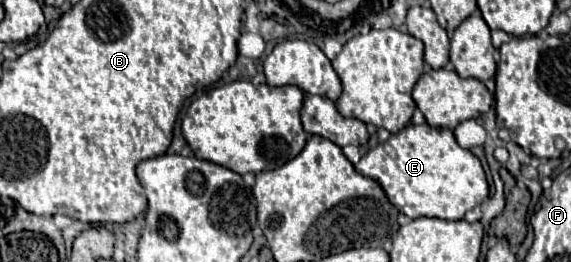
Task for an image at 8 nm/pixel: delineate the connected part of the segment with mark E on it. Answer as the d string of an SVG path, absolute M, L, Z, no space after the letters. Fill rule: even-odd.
M427 123L407 125L397 135L391 135L389 153L385 151L385 145L379 143L361 157L355 169L365 177L375 179L399 213L405 213L411 219L439 217L457 221L489 195L489 183L479 159L457 145L453 131Z

